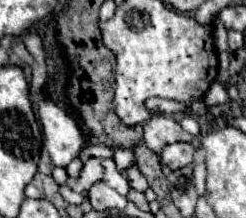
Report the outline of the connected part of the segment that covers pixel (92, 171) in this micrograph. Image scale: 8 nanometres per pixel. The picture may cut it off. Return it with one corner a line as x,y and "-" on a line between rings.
91,157
91,159
87,159
87,161
83,163
83,169
81,169
79,177
69,177
69,179
67,179
67,185
69,185
73,191
77,191
77,193
89,189
93,183
97,183
97,181
101,181
101,179
105,177
101,163
103,163
101,157

